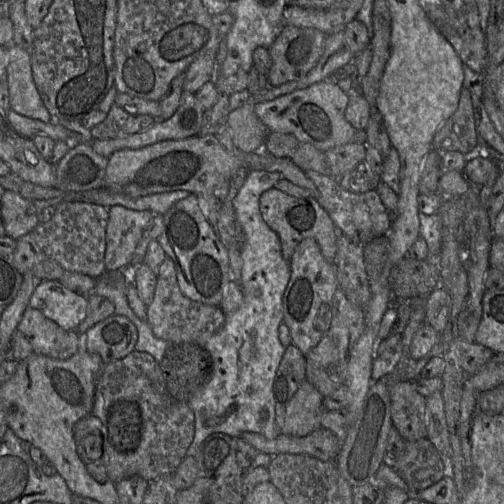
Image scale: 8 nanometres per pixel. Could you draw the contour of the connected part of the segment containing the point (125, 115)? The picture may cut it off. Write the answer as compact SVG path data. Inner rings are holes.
M113 103L106 119L90 131L94 140L123 138L148 129L156 120L150 115L132 115Z

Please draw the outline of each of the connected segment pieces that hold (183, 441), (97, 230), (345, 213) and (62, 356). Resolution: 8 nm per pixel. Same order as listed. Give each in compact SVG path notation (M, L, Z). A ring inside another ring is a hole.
M136 350L132 351L123 359L103 363L103 367L96 379L92 411L86 417L79 420L74 426L74 439L77 446L77 452L89 475L98 483L111 481L114 484L132 476L139 476L148 482L153 482L163 475L173 475L176 468L186 457L186 452L193 441L194 433L195 416L192 409L186 402L177 401L169 395L166 389L164 374L159 363L157 363L149 353L138 352Z
M80 201L62 202L47 222L40 222L31 232L39 248L65 271L77 272L99 279L105 267L106 229L109 209Z
M304 171L318 189L320 199L317 202L324 208L338 231L357 238L363 244L381 235L388 235L393 215L382 203L376 189L364 193L353 193L340 186L338 179L316 171Z
M28 306L18 330L31 343L33 352L58 360L67 360L80 349L76 330L66 331L35 308Z

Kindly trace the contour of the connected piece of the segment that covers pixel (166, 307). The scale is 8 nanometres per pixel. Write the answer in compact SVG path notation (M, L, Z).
M166 255L158 275L154 299L147 307L147 322L155 337L171 344L203 344L223 327L225 314L220 306L203 304L184 296L177 282L175 264Z

